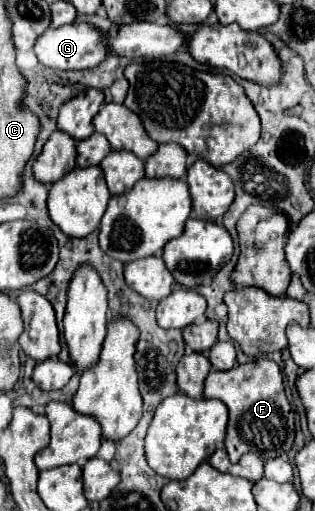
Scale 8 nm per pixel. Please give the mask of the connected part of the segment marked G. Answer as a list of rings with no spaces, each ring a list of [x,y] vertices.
[[[68,24],[62,28],[50,28],[36,40],[36,56],[38,60],[54,70],[86,70],[96,68],[106,60],[110,54],[108,46],[104,44],[104,34],[92,24]]]

